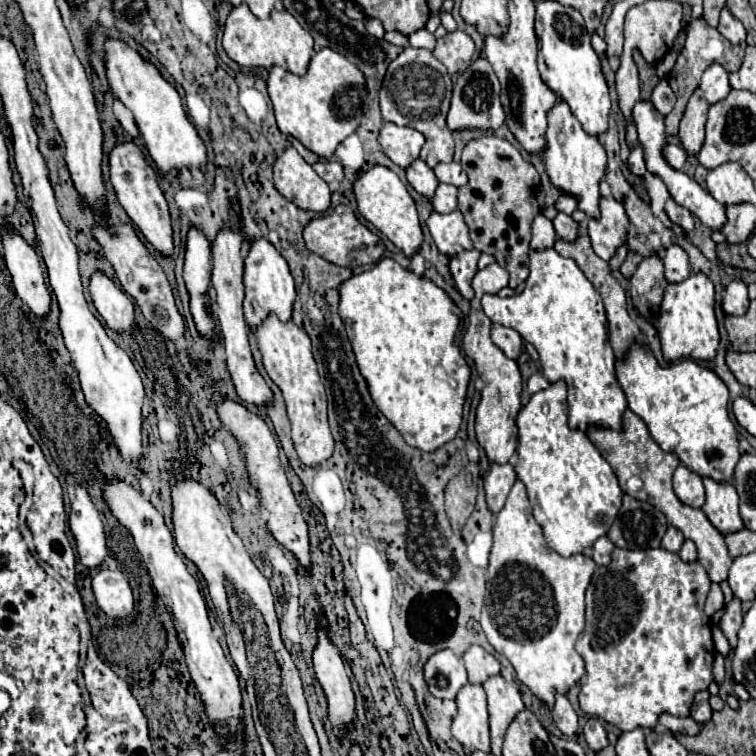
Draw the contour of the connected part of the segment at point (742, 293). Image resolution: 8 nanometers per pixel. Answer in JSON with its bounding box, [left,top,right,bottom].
[723,281,749,315]

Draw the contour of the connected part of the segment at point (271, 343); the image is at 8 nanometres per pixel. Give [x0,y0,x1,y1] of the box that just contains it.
[255,315,333,467]

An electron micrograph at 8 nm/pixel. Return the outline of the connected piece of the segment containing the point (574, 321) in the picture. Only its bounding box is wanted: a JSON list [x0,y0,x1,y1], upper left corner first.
[485,249,627,431]

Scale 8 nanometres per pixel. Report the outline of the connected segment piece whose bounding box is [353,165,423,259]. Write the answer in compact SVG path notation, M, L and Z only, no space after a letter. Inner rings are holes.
M375 165L367 173L363 173L355 185L355 197L357 197L357 209L359 213L375 225L377 231L381 231L399 251L403 251L409 259L419 253L423 243L423 231L417 215L415 201L407 193L407 187L401 183L401 179L387 167Z

